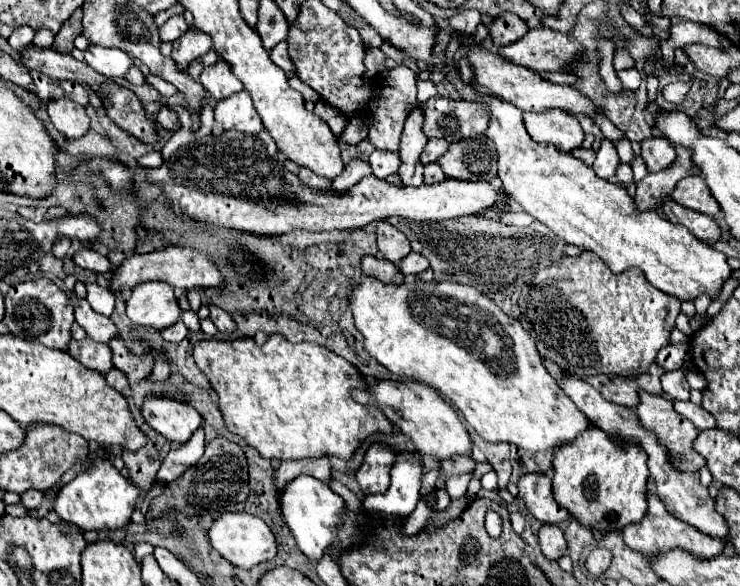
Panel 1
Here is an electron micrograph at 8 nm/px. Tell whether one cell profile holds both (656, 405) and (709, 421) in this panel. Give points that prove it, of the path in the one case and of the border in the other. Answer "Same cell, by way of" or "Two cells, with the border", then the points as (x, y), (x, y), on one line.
Two cells, with the border (673, 401), (675, 412), (683, 416), (683, 418), (690, 420), (697, 427), (697, 430), (700, 431)

